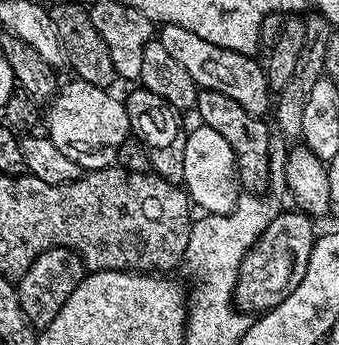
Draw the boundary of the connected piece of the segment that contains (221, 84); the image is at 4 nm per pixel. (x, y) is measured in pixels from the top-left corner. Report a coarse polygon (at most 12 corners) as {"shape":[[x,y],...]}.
{"shape":[[162,25],[157,38],[193,82],[263,118],[273,92],[258,59]]}

